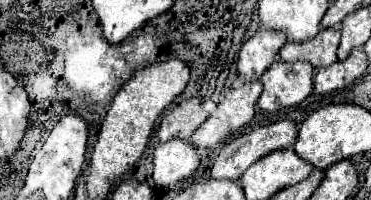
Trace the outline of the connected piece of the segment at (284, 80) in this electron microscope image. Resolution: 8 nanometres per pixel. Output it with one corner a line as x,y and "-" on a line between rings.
277,60
263,76
261,76
261,82
263,82
263,92
261,92
261,98
257,102
257,106
263,110
263,112
279,112
283,108
289,108
289,106
297,106
301,104
313,90
313,68
307,64
307,62
293,62
293,64
287,64
287,62
281,62

